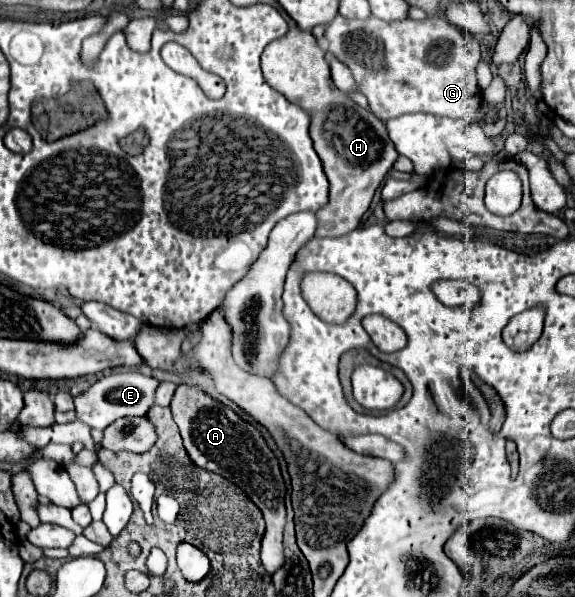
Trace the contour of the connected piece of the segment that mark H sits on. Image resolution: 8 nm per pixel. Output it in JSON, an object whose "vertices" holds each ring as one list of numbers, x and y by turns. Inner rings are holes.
{"vertices":[[290,19,288,33,264,49,262,73,270,87,310,115,310,137,330,181,330,203,316,211,318,229,314,237,340,237,358,227,376,189,398,159,398,153,388,137,386,125,376,119,372,111,358,107,332,83,330,65,324,55,314,35,300,31]]}

